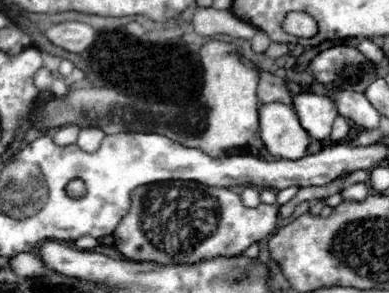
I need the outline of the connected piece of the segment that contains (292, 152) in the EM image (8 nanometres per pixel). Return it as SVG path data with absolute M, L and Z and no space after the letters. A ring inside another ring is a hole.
M283 103L259 107L259 133L267 151L279 159L301 159L311 143L297 113Z

